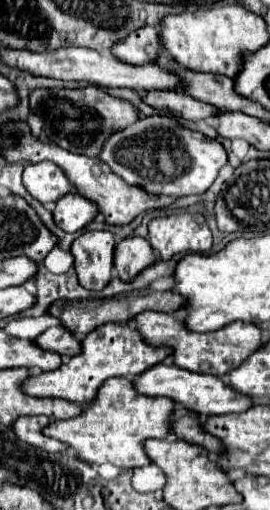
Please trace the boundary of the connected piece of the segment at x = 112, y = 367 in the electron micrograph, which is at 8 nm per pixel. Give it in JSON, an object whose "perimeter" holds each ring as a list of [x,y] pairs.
{"perimeter":[[[106,323],[96,327],[82,339],[82,349],[78,355],[70,357],[54,371],[30,375],[28,379],[22,381],[20,387],[26,395],[34,395],[34,397],[60,397],[72,403],[90,403],[96,395],[96,389],[108,377],[140,375],[148,367],[162,363],[168,355],[170,349],[158,349],[146,345],[130,323]]]}

